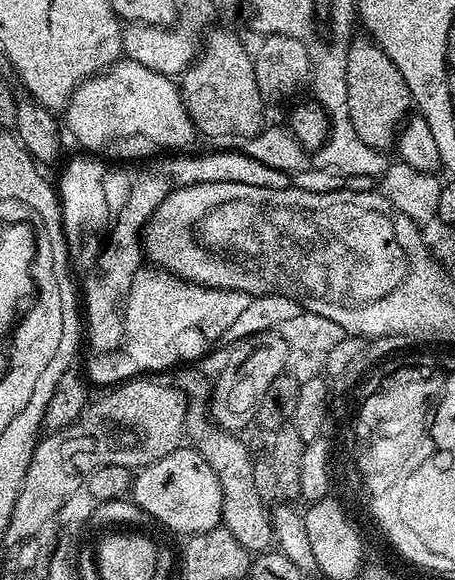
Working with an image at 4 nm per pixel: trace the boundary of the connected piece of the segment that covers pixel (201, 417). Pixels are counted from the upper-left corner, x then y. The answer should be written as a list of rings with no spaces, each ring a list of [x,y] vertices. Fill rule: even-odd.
[[[194,368],[181,369],[180,375],[174,378],[175,385],[180,387],[185,398],[189,399],[186,416],[186,438],[203,456],[210,468],[214,468],[214,476],[218,476],[218,484],[222,484],[222,516],[220,521],[232,533],[234,540],[242,544],[249,552],[264,552],[273,545],[272,517],[266,503],[258,496],[254,484],[254,454],[248,451],[243,437],[233,431],[222,430],[210,417],[210,382]]]

